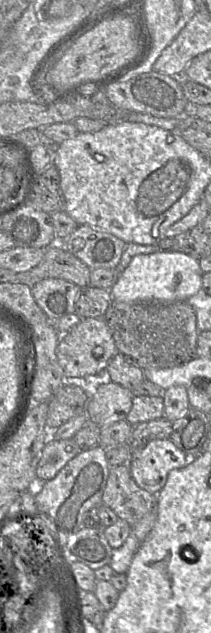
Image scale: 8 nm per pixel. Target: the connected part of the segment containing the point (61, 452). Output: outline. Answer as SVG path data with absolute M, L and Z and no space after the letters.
M49 437L36 467L37 479L40 481L53 479L80 451L72 438L60 440Z

